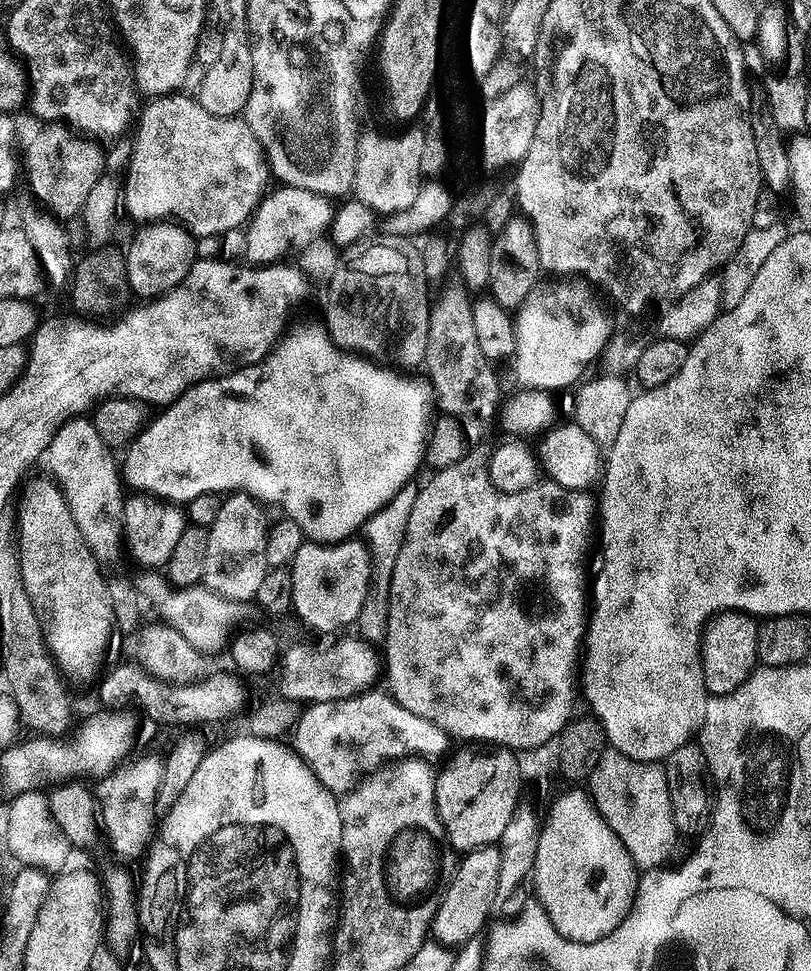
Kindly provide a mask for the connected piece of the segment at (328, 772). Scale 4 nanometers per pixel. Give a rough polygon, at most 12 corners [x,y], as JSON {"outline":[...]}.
{"outline":[[387,691],[309,704],[291,747],[347,794],[448,733]]}

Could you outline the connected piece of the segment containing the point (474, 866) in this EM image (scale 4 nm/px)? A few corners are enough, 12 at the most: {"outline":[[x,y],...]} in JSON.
{"outline":[[496,846],[457,863],[430,932],[463,946],[495,909]]}

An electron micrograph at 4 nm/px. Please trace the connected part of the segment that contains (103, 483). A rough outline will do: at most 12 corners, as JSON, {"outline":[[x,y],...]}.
{"outline":[[86,416],[46,453],[102,564],[123,543],[126,496],[113,449]]}

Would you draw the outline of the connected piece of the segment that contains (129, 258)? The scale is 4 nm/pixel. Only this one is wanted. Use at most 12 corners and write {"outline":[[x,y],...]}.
{"outline":[[145,225],[125,251],[128,286],[151,302],[196,257],[191,232]]}

